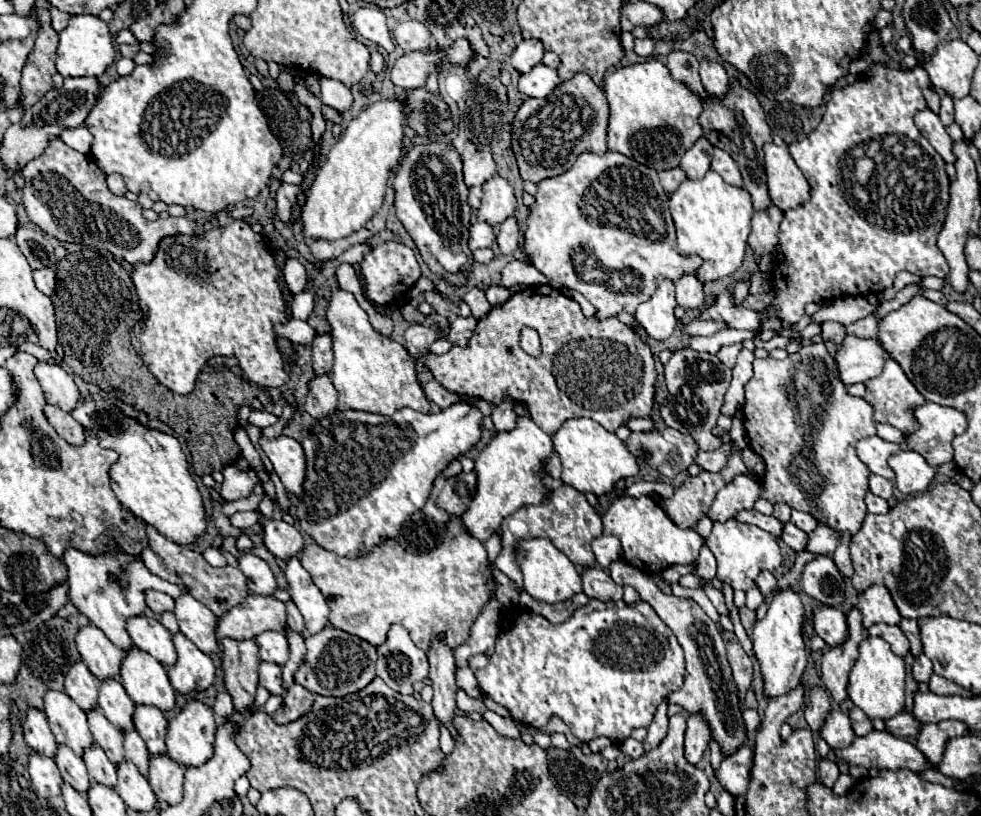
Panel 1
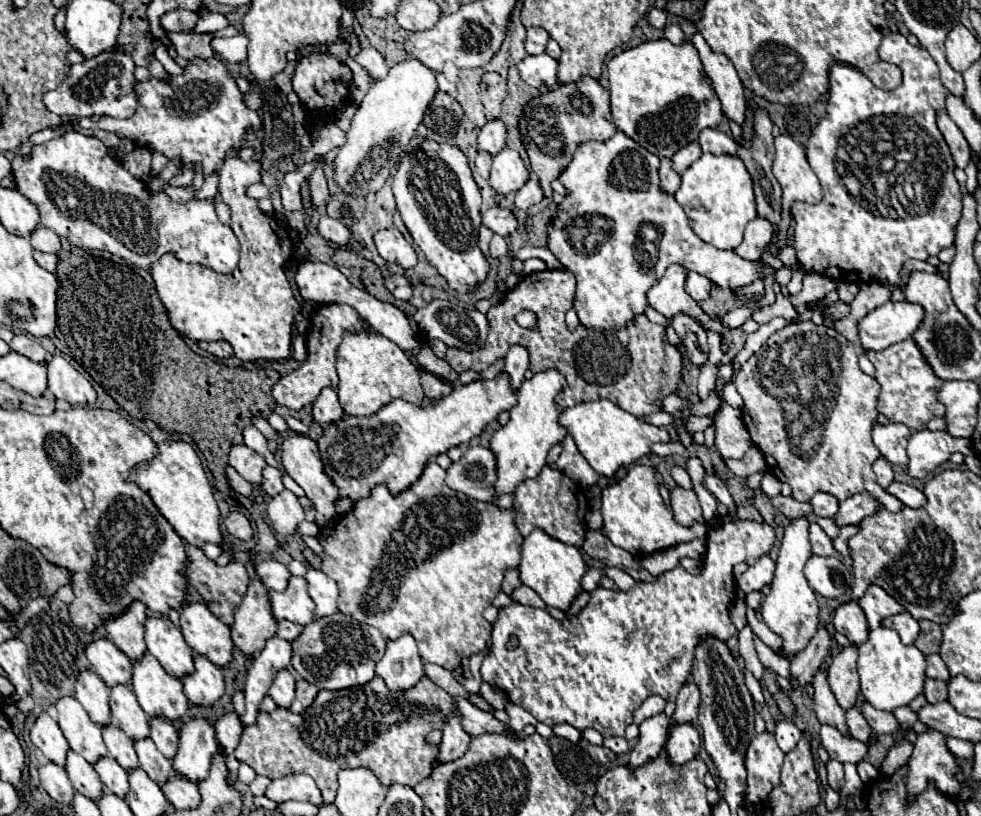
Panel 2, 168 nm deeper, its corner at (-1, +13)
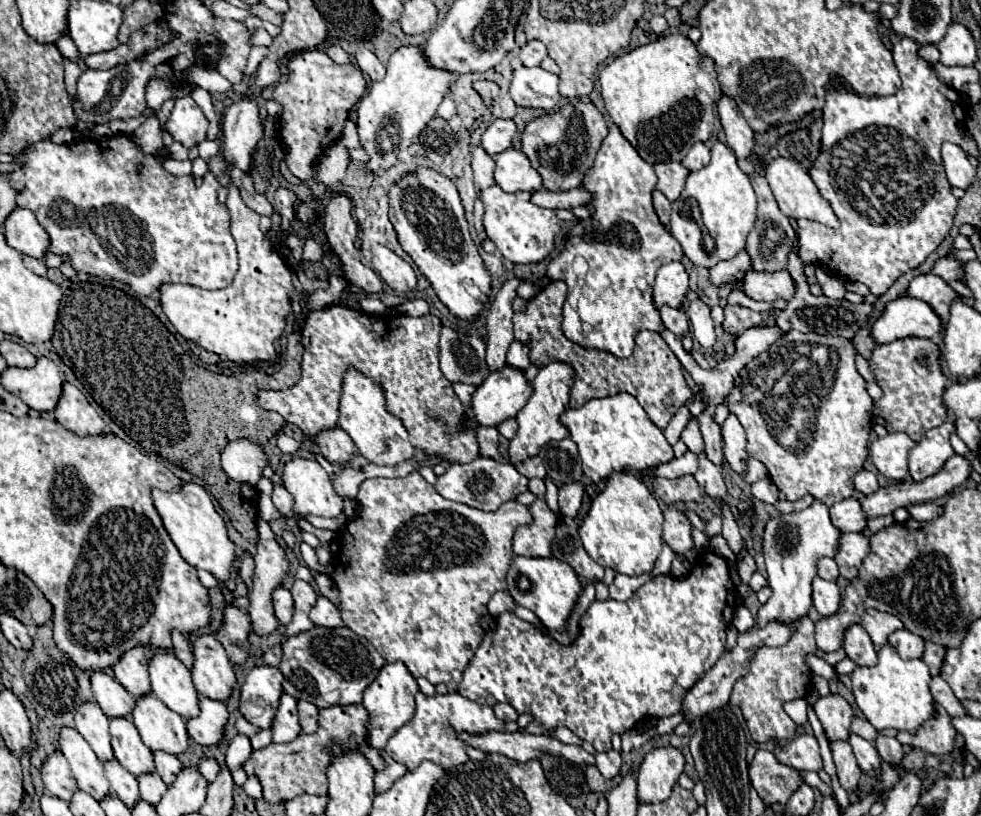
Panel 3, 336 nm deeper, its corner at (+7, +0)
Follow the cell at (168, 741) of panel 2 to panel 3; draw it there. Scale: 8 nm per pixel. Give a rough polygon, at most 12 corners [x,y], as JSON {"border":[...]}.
{"border":[[155,752],[155,768],[167,786],[181,772],[177,756]]}

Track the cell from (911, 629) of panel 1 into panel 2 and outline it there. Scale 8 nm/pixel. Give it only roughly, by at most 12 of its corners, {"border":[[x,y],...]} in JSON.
{"border":[[919,621],[915,647],[925,655],[937,653],[941,627]]}

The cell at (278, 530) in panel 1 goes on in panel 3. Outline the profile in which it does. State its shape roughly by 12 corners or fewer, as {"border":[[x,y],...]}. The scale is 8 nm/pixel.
{"border":[[275,486],[271,498],[277,510],[291,520],[293,496]]}

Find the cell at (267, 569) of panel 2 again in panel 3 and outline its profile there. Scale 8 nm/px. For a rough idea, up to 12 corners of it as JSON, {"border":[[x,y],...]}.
{"border":[[285,588],[273,592],[275,616],[281,624],[293,618],[293,598]]}

